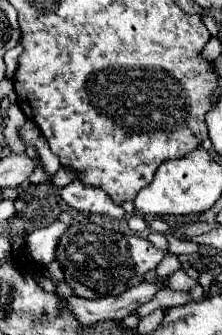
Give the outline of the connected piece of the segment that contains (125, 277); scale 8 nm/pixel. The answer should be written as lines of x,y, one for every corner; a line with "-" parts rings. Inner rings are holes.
82,222
70,224
56,250
56,260
60,262
60,266
64,266
66,276
94,288
102,296
118,296
124,290
138,286
144,280
144,274
148,270
154,270
164,256
168,256
168,252
154,248
146,238
128,236
116,230
106,230
102,226

